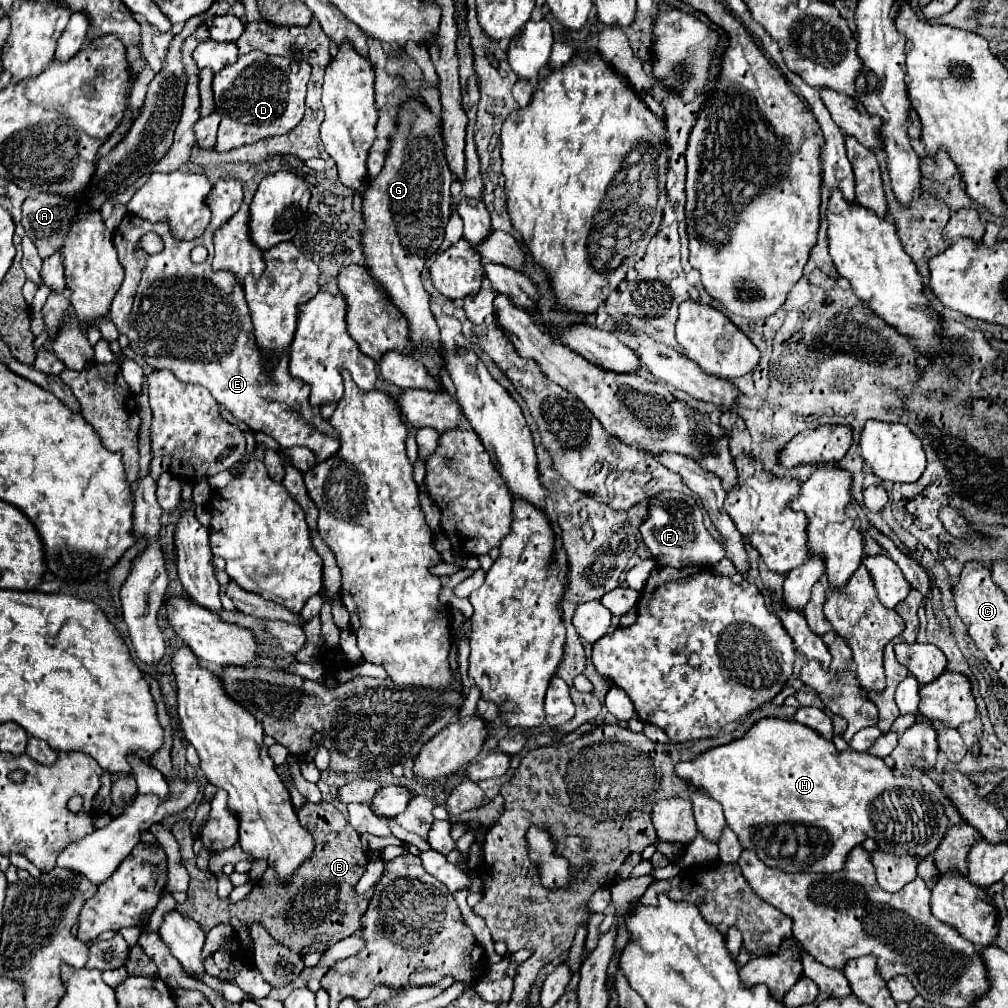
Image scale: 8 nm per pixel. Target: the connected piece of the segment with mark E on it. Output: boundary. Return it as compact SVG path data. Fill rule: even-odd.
M219 179L209 195L213 219L205 235L193 241L175 239L165 221L149 223L147 219L127 213L113 235L119 263L125 269L125 281L111 303L109 319L115 323L119 333L129 337L129 347L153 369L169 369L183 383L203 385L217 403L225 405L253 431L263 431L283 449L295 445L307 447L317 455L317 461L323 461L339 447L337 431L333 431L329 423L325 427L325 421L321 421L313 407L309 419L309 387L299 379L289 379L289 371L285 371L285 355L273 371L265 371L263 355L253 339L253 325L243 287L237 287L231 275L211 269L213 235L239 211L241 203L241 183ZM145 231L155 231L165 239L161 253L149 255L137 247ZM195 245L205 245L209 249L209 259L201 265L195 265L189 259Z

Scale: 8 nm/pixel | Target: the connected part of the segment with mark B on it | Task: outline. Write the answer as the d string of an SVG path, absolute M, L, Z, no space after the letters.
M305 803L299 809L299 821L315 837L313 861L305 863L285 887L277 883L277 873L267 869L263 879L253 885L249 897L243 899L243 923L261 923L277 943L305 957L315 951L325 953L331 945L351 937L361 927L365 901L359 901L353 889L365 871L367 857L357 831L349 827L349 821L331 803Z

